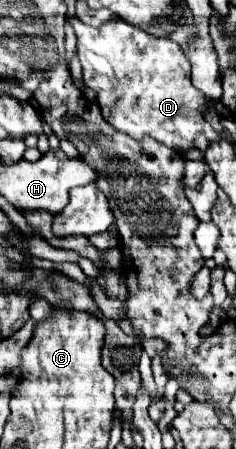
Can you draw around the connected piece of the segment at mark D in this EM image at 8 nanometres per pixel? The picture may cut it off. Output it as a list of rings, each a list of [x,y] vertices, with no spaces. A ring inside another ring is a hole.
[[[76,17],[70,23],[78,37],[84,83],[96,91],[104,119],[138,141],[154,137],[176,151],[194,149],[198,131],[210,129],[204,117],[208,99],[192,85],[190,63],[182,49],[168,39],[154,39],[126,21],[108,21],[98,29],[80,23]]]

